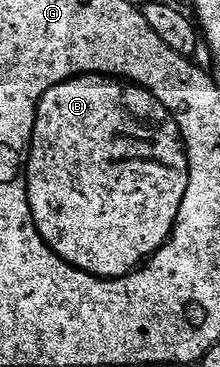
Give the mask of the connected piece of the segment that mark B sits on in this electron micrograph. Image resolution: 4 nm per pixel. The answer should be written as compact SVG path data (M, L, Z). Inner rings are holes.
M100 74L95 76L77 76L74 80L68 80L64 86L51 86L51 90L47 90L47 94L43 94L43 98L37 107L37 117L35 118L35 130L33 131L33 146L29 154L29 163L27 165L27 187L29 190L29 209L33 215L32 221L34 228L37 229L37 235L53 249L53 252L61 257L71 268L76 268L79 272L88 272L94 278L117 278L113 276L128 277L130 273L138 267L136 266L140 260L148 261L150 257L161 251L165 247L170 236L173 235L173 228L177 224L177 215L179 210L177 204L181 204L181 192L185 192L185 160L181 160L181 148L177 148L177 132L173 132L173 124L169 124L169 116L153 116L153 112L161 112L161 108L157 108L157 104L153 104L153 100L149 100L149 96L145 96L145 92L133 92L133 88L117 88L117 84L110 82L109 77ZM149 223L150 228L133 228L136 224Z

